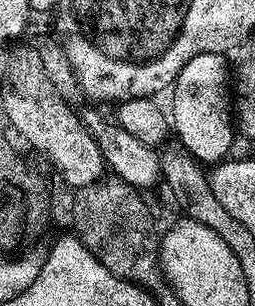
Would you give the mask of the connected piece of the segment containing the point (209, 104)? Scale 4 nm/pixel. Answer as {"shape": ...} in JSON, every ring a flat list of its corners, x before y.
{"shape":[[200,53,192,57,179,70,171,82,173,102,169,113,173,116,173,129,188,156,198,162,220,162,230,156,229,148,235,138,235,117,231,112,231,69,225,66,223,53]]}

